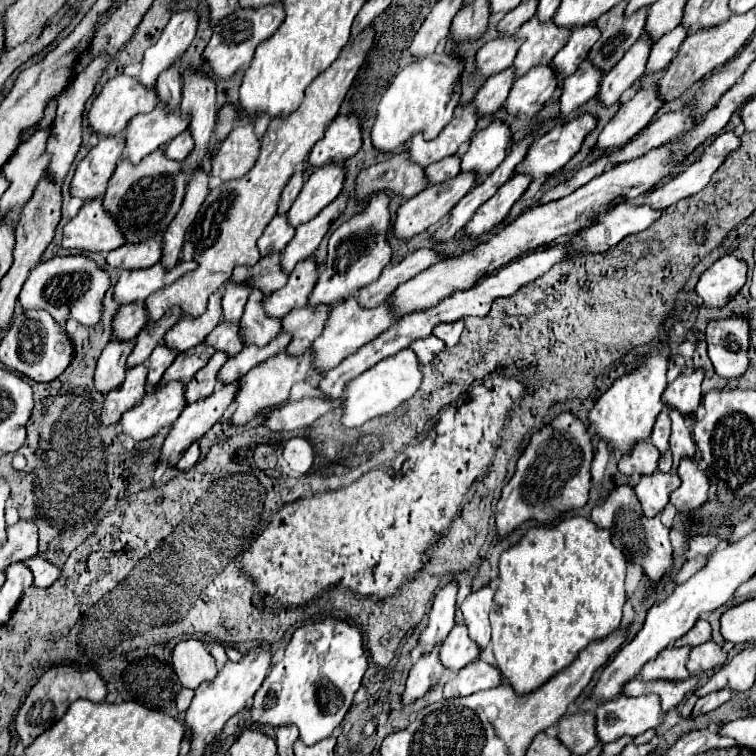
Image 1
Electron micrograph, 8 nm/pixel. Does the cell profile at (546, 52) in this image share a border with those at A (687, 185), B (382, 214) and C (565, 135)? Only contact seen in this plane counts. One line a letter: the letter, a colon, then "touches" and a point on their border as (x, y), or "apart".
A: apart
B: apart
C: apart

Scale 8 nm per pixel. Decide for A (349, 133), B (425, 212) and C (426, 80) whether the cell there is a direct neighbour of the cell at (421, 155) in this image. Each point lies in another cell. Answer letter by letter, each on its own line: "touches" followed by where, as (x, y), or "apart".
A: apart
B: apart
C: touches (427, 138)

